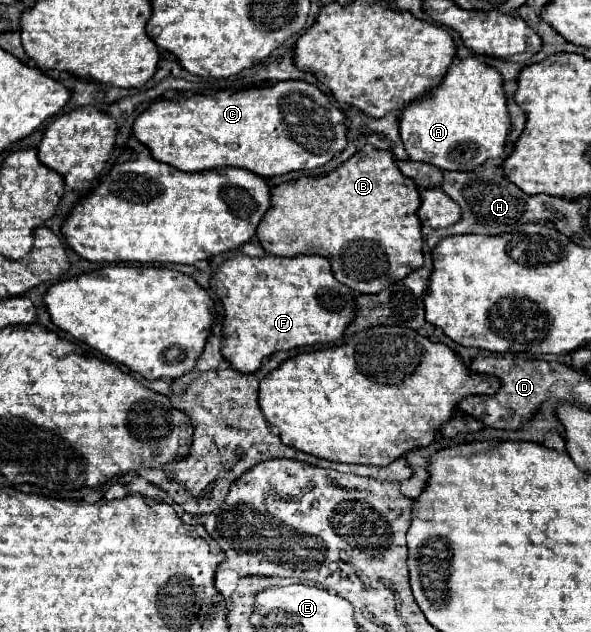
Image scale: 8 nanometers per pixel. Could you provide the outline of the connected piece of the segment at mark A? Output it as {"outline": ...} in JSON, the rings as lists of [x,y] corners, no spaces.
{"outline":[[[463,59],[449,67],[445,81],[429,95],[411,101],[399,119],[399,131],[407,155],[413,161],[431,163],[447,171],[473,171],[489,159],[497,159],[505,153],[505,141],[511,133],[511,117],[507,111],[507,97],[503,91],[503,77],[495,67],[481,63],[479,59]]]}

